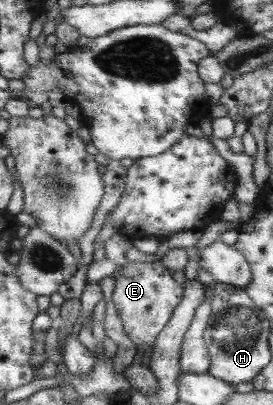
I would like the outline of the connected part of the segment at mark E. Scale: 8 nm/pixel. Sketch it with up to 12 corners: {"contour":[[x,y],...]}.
{"contour":[[157,261],[124,264],[108,290],[137,346],[154,348],[184,288]]}

